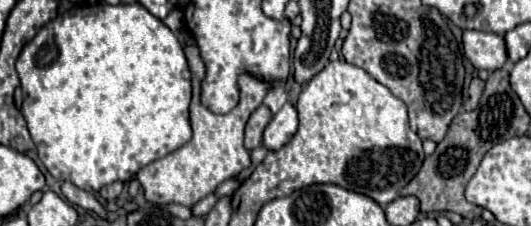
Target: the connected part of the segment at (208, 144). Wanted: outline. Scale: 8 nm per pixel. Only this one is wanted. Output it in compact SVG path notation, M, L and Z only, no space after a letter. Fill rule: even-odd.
M184 32L182 36L186 60L190 64L192 73L192 98L190 102L190 126L192 126L192 138L180 146L178 150L170 152L168 156L154 160L152 164L144 166L136 176L144 188L144 196L152 204L182 204L192 206L200 198L212 194L224 180L238 176L244 168L250 166L250 152L244 148L244 126L248 122L248 116L262 104L264 96L270 92L272 82L262 80L254 74L242 74L238 78L240 86L240 102L238 106L228 114L214 114L208 112L200 104L201 82L206 75L206 67L200 64L200 54L196 40L192 34Z

